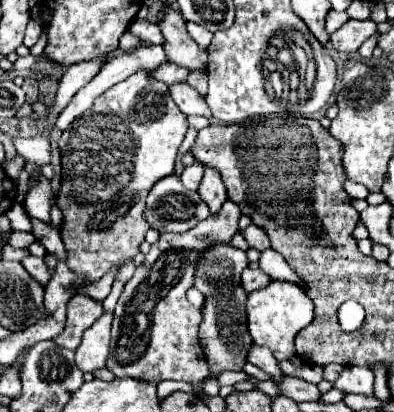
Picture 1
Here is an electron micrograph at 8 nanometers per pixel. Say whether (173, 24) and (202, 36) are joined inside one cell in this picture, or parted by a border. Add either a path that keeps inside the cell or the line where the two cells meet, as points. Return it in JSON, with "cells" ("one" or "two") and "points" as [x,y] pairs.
{"cells":"two","points":[[187,23],[186,26],[188,34],[190,34],[190,36],[196,41],[196,44],[198,44],[200,48],[207,49]]}

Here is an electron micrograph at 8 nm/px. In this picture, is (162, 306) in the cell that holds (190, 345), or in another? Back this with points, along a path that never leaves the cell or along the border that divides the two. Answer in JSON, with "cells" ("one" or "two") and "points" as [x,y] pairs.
{"cells":"one","points":[[175,326]]}

